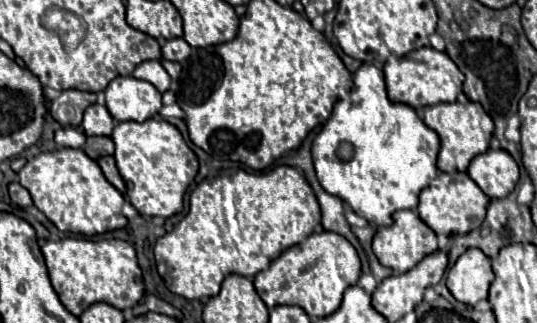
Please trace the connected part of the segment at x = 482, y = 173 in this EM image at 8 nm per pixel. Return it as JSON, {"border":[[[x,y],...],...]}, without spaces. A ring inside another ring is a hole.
{"border":[[[486,150],[472,158],[468,174],[488,198],[504,198],[514,190],[520,170],[506,150]]]}

